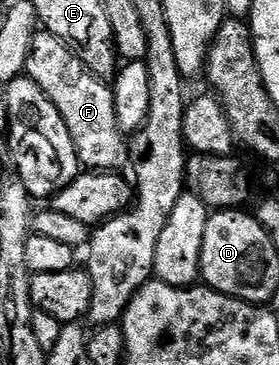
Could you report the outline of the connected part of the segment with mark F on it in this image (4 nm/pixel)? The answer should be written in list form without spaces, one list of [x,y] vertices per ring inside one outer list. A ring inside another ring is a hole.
[[[46,31],[36,32],[25,73],[53,99],[53,107],[61,111],[61,119],[65,119],[65,127],[69,127],[73,147],[77,147],[79,164],[84,170],[119,171],[127,165],[129,141],[117,123],[112,86],[104,78],[94,77],[61,38]]]

